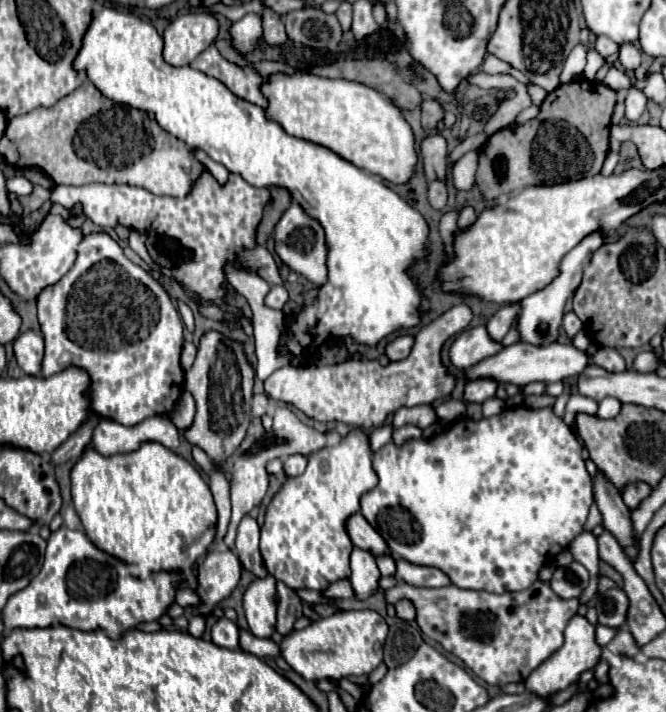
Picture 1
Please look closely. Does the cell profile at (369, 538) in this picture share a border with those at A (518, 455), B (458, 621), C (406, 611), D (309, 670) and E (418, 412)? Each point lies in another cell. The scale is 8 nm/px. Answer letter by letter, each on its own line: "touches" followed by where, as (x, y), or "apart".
A: touches (374, 529)
B: apart
C: apart
D: apart
E: apart

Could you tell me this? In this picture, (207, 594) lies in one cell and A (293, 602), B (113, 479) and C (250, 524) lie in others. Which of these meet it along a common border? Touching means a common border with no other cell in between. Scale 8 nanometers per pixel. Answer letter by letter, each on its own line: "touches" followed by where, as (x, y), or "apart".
A: apart
B: touches (203, 555)
C: touches (238, 558)

